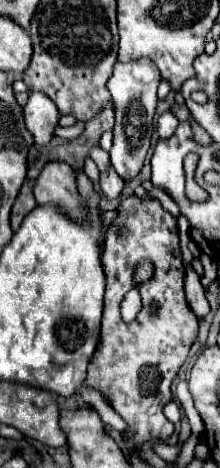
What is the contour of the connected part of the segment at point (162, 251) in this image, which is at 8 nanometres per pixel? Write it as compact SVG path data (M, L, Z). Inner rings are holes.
M130 196L130 198L124 198L124 200L122 200L122 204L120 204L120 214L118 214L118 218L116 218L116 220L114 220L112 224L110 224L110 230L108 230L108 238L106 238L106 250L104 250L104 256L102 256L102 264L104 264L104 272L106 272L106 296L104 296L104 316L102 316L102 346L100 346L100 348L96 350L96 354L94 354L94 358L92 358L92 362L90 362L90 366L88 366L88 378L86 378L86 384L88 384L88 386L92 386L94 390L98 390L98 392L100 392L102 396L106 396L106 398L110 400L110 406L112 406L112 408L114 408L114 410L116 410L116 412L118 412L118 414L122 416L122 420L124 420L124 422L128 424L128 428L126 428L126 430L122 432L122 438L124 438L124 442L126 442L126 446L128 446L128 448L130 448L130 450L134 452L134 450L138 450L138 448L140 448L142 444L146 444L146 442L150 442L150 440L166 440L166 438L170 438L170 436L174 434L174 424L170 424L170 420L168 420L168 418L164 416L164 412L162 412L162 408L164 408L164 406L166 406L168 402L172 402L172 398L174 398L174 396L172 396L172 390L170 390L170 388L172 388L172 382L174 382L174 378L176 378L176 372L180 370L180 366L182 366L182 364L184 364L184 360L188 358L188 350L190 350L190 346L192 346L192 342L194 342L194 340L196 340L196 336L198 336L198 318L194 316L194 312L190 310L190 306L186 304L186 298L184 298L184 262L182 262L182 258L180 258L180 242L178 242L178 228L176 228L176 218L174 218L174 216L172 216L170 212L166 212L166 210L164 210L164 208L160 206L160 202L158 202L158 200L148 200L148 202L140 202L140 200L136 198L136 196ZM118 230L126 230L126 234L124 234L124 236L118 236L118 234L116 234ZM144 258L148 258L148 260L150 260L150 262L154 264L154 276L152 276L152 278L150 278L148 282L144 282L144 284L140 284L140 286L136 286L136 284L134 284L134 280L132 280L132 274L134 274L134 268L136 268L136 264L138 264L140 260L144 260ZM134 286L136 286L136 288L140 290L140 296L142 296L142 310L138 312L138 316L136 316L136 320L134 320L134 322L130 322L130 324L126 324L126 322L122 320L122 316L120 316L120 302L122 302L122 298L124 298L124 294L126 294L126 292L128 292L130 288L134 288ZM152 302L158 302L158 306L160 306L156 314L150 314L150 306L152 306Z

